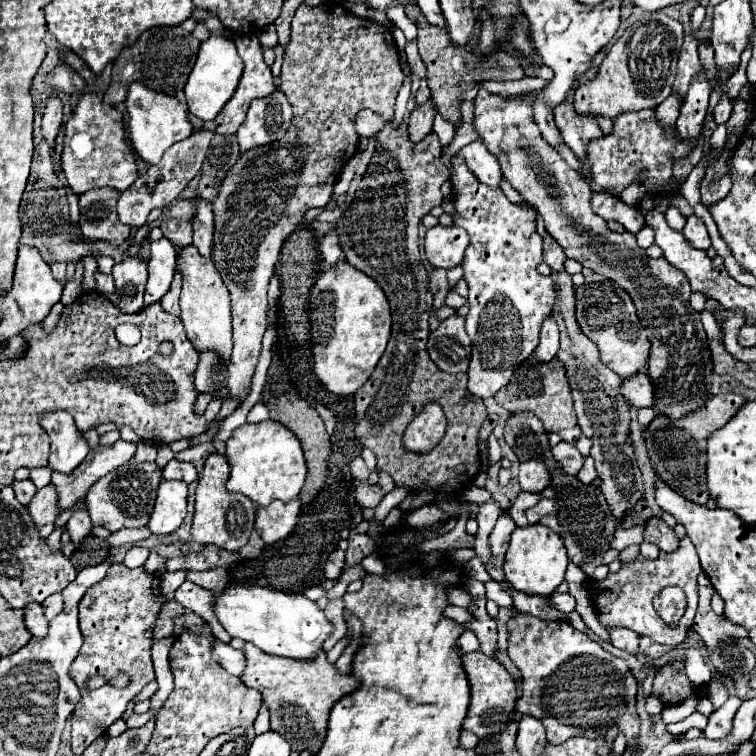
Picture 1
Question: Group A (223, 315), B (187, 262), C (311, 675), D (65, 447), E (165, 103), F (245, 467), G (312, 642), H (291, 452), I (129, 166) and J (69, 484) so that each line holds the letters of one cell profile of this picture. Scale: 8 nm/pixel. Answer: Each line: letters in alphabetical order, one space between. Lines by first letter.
A B
C
D
E
F H
G
I
J

